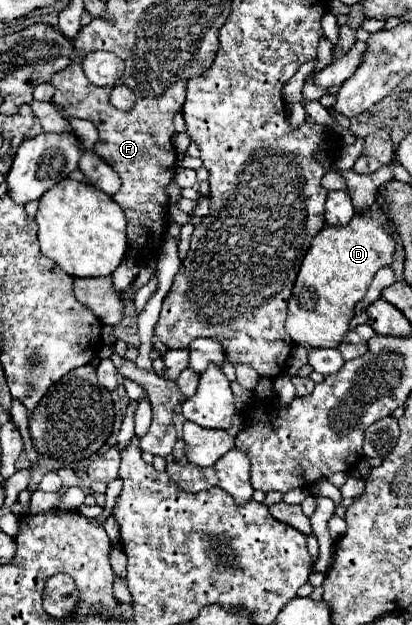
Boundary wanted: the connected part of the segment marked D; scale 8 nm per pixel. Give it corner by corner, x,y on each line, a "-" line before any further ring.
381,211
355,215
345,227
329,227
313,239
309,255
305,255
293,295
289,299
285,329
293,343
301,347
339,347
349,331
349,321
355,315
355,305
365,297
373,275
393,261
395,243
383,227

